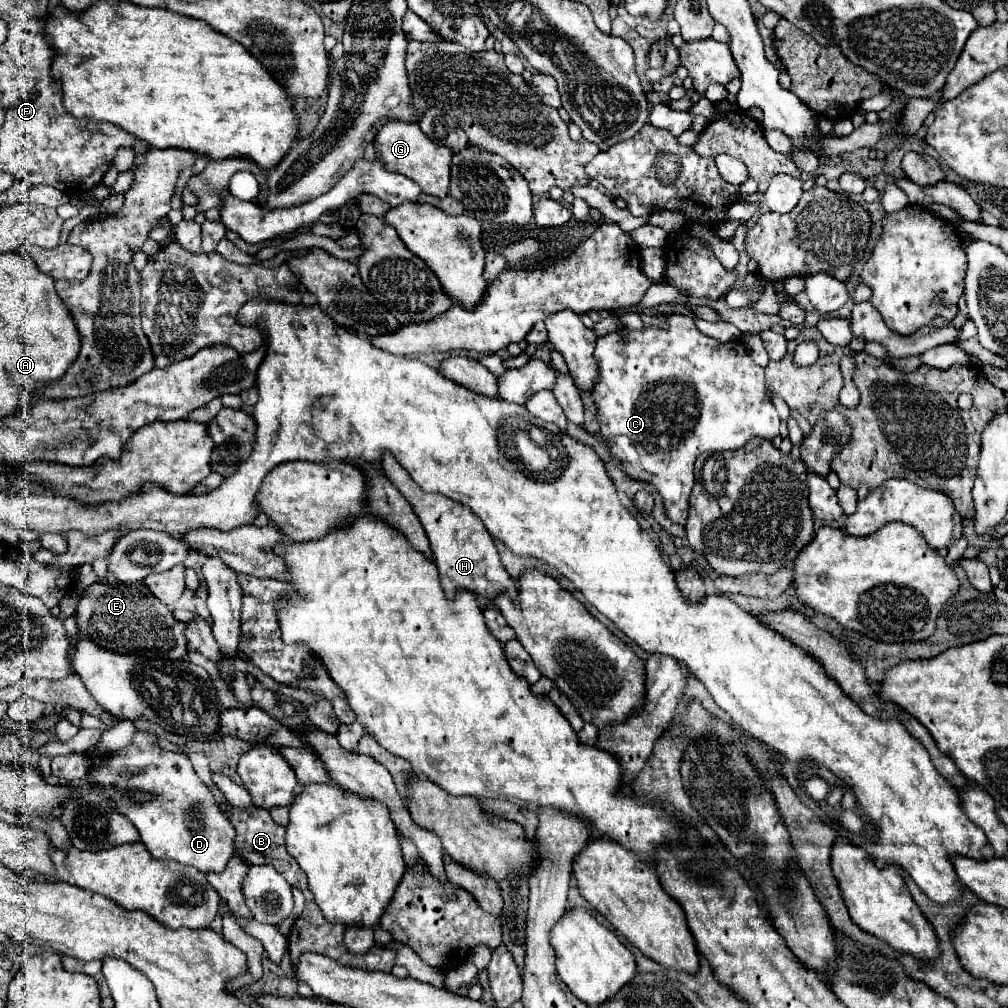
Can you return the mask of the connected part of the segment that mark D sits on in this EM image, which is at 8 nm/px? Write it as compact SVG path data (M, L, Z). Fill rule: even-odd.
M137 731L135 741L127 749L115 751L113 759L107 757L99 765L95 765L87 777L91 783L103 787L109 793L109 797L117 801L119 811L137 827L137 831L141 835L141 843L145 843L145 847L149 849L149 853L153 857L171 859L171 861L177 861L181 865L197 867L201 873L221 873L225 869L227 861L235 855L235 827L219 811L211 791L193 771L191 761L181 753L159 749L155 745L155 739L157 737L153 733ZM125 789L141 789L141 791L153 793L155 797L147 803L133 803L133 801L125 799L125 795L123 795Z

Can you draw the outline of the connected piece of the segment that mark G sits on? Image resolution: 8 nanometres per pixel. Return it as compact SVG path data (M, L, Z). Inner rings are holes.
M389 121L377 129L377 135L373 139L373 147L377 151L377 159L383 163L387 171L401 173L409 179L413 179L423 193L445 197L449 191L449 167L453 151L447 147L437 147L421 129L417 123L405 123L405 121Z

